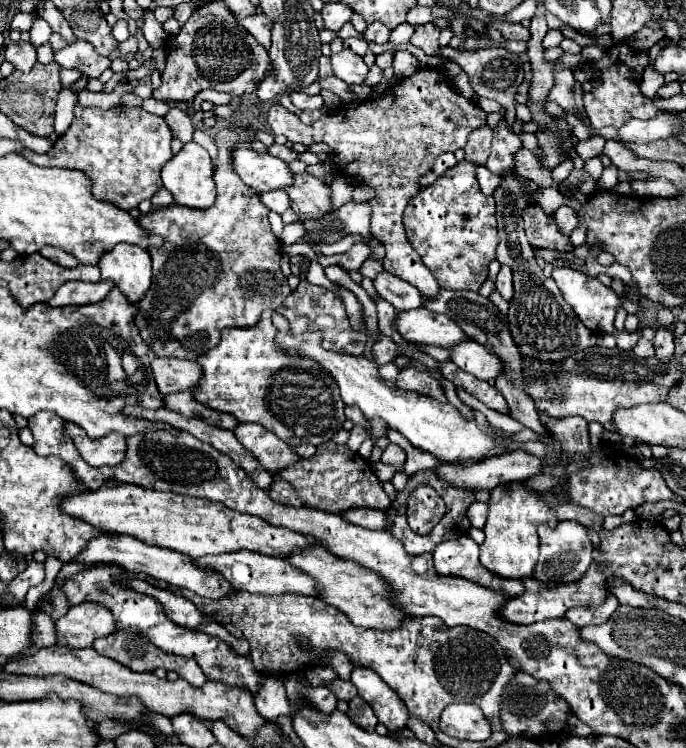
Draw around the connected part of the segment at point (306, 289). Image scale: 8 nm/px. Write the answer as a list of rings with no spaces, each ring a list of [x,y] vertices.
[[[302,280],[298,284],[298,288],[284,300],[284,306],[280,306],[278,312],[288,320],[290,330],[294,330],[296,334],[322,332],[326,350],[338,350],[338,352],[346,352],[352,356],[360,356],[364,352],[368,336],[362,330],[356,330],[350,326],[342,300],[338,296],[334,296],[334,292],[330,292],[322,286],[314,286],[308,280]]]

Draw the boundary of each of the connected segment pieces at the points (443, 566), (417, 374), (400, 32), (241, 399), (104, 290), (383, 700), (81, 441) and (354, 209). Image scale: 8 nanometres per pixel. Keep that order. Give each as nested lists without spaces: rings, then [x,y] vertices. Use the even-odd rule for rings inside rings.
[[[460,536],[446,540],[434,550],[434,566],[442,576],[458,576],[472,580],[480,586],[488,586],[492,590],[500,590],[510,596],[518,596],[524,592],[522,580],[506,580],[488,572],[480,560],[480,546],[470,536]]]
[[[408,368],[408,370],[402,370],[394,382],[396,382],[396,386],[400,386],[400,390],[412,390],[416,394],[428,394],[430,398],[438,398],[438,402],[446,402],[444,386],[434,376],[430,376],[428,372]]]
[[[402,24],[402,26],[396,26],[392,32],[390,32],[390,42],[392,44],[404,44],[410,40],[414,28],[410,24]]]
[[[266,310],[256,326],[222,330],[220,344],[198,358],[204,376],[200,384],[192,388],[192,394],[200,404],[212,406],[212,410],[228,412],[240,422],[262,424],[290,446],[320,446],[332,440],[346,420],[340,390],[322,366],[316,366],[310,358],[300,354],[292,356],[280,348],[274,342],[276,332],[272,310]],[[298,370],[304,370],[304,386],[296,384],[302,380]]]
[[[112,280],[100,282],[66,282],[62,284],[56,294],[48,300],[52,308],[62,306],[82,306],[82,304],[96,304],[106,298],[106,294],[114,288]]]
[[[354,668],[352,684],[358,688],[358,694],[372,706],[380,724],[384,724],[390,732],[398,732],[406,728],[410,718],[408,708],[400,700],[400,696],[390,690],[390,686],[378,678],[378,674],[370,668]]]
[[[68,422],[66,430],[70,438],[74,440],[80,456],[94,468],[100,466],[116,466],[124,460],[126,454],[126,436],[120,432],[110,432],[104,438],[92,440],[88,434],[84,434],[84,428]]]
[[[348,202],[342,208],[318,218],[306,220],[306,238],[316,250],[322,244],[334,244],[348,234],[360,234],[362,238],[372,238],[370,234],[370,214],[368,202]]]

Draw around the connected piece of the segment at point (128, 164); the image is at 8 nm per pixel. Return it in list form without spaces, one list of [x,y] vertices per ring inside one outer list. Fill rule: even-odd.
[[[74,108],[74,120],[70,128],[58,138],[56,148],[46,154],[22,150],[20,154],[36,166],[58,166],[82,170],[92,182],[92,194],[100,200],[112,202],[122,210],[136,208],[142,200],[162,188],[160,170],[174,156],[170,150],[172,130],[166,120],[146,112],[144,108],[110,108],[106,112],[98,108]]]

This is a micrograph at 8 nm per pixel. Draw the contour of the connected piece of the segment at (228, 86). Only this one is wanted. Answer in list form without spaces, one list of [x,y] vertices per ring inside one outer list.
[[[210,2],[192,12],[188,22],[176,36],[170,36],[164,44],[166,68],[162,72],[162,86],[154,90],[154,98],[160,102],[190,102],[200,90],[212,88],[230,96],[250,94],[258,88],[260,80],[270,68],[270,58],[264,46],[246,32],[234,18],[234,14],[220,2]]]

